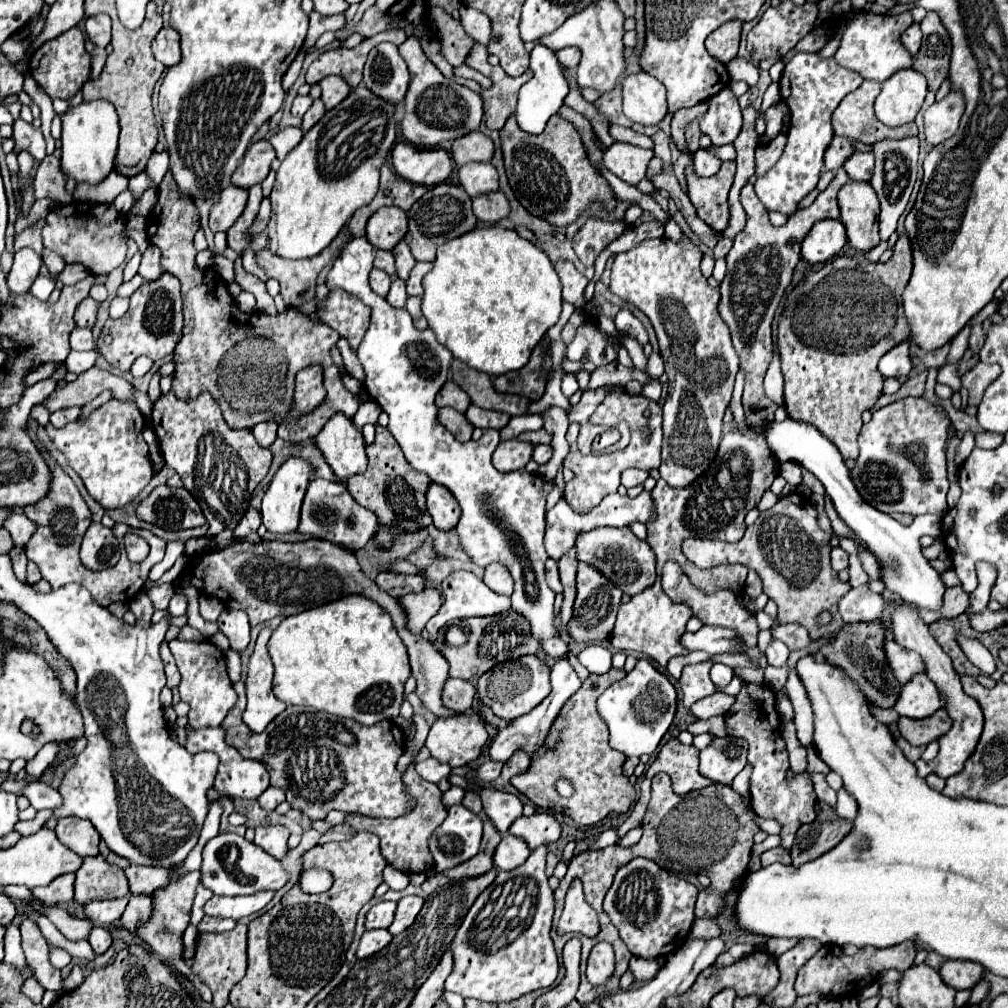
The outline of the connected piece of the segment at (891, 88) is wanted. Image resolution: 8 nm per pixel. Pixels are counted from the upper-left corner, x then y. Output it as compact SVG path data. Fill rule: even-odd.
M914 69L896 71L882 83L882 91L876 97L876 117L890 127L906 125L914 121L928 93L924 75Z

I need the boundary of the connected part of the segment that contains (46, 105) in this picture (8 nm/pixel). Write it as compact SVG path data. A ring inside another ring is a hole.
M30 74L25 75L25 83L23 89L32 100L40 107L41 110L41 127L40 130L46 139L48 151L54 151L54 137L51 135L51 125L55 116L52 99L44 92L44 90L36 83Z

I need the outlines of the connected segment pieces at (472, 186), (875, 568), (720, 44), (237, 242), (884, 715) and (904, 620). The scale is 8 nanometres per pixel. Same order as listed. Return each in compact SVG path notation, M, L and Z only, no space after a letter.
M466 163L458 169L460 185L470 197L498 191L498 171L492 163Z
M856 543L858 548L858 556L861 560L864 571L868 574L869 580L880 579L880 564L875 557L865 550L860 544Z
M728 21L722 27L718 27L708 39L706 39L706 49L708 53L718 59L720 63L728 63L736 57L738 53L738 43L740 43L740 29L742 21Z
M254 185L248 189L250 197L248 197L248 205L244 209L244 213L238 217L238 221L228 229L228 247L234 249L236 253L242 253L250 247L252 241L252 233L250 227L256 219L256 213L260 209L260 201L262 201L262 187Z
M868 699L868 705L872 707L872 715L876 715L876 719L880 719L880 723L894 723L894 721L898 721L898 713L896 711L892 711L892 709L882 709L882 707L876 707L876 703L872 703L870 699Z
M896 599L896 605L892 607L892 631L894 631L894 641L900 643L904 649L910 649L910 651L916 651L924 665L926 665L926 675L928 679L936 685L940 697L942 697L942 703L944 703L944 709L948 711L948 715L952 717L952 727L948 733L944 733L938 743L940 743L940 753L934 761L930 763L923 762L919 759L914 764L917 768L917 774L920 777L926 777L930 771L932 773L938 773L940 777L952 777L956 773L962 771L966 759L974 753L976 745L978 745L978 739L982 735L982 727L984 727L984 715L982 715L982 709L980 705L968 697L962 689L962 683L960 683L960 675L954 671L952 667L952 661L950 657L942 651L942 647L932 639L930 631L928 631L928 625L924 625L920 621L920 617L916 615L916 605L908 605L900 599Z

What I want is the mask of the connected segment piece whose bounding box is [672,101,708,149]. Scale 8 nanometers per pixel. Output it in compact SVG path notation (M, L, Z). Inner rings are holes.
M708 101L698 103L696 107L688 107L684 111L676 111L676 115L672 117L672 139L680 149L686 149L686 141L684 141L686 125L692 123L698 115L704 115L704 111L708 111Z

